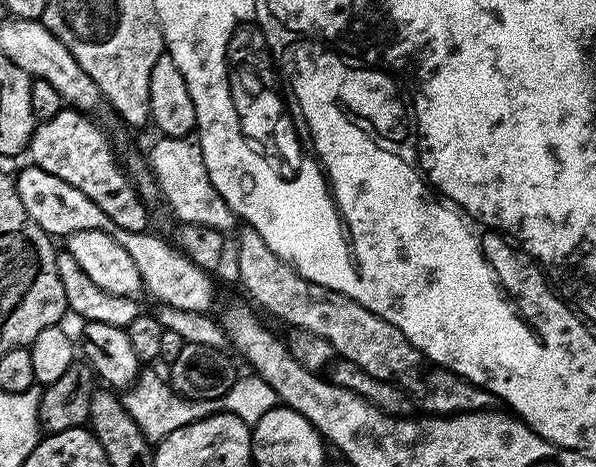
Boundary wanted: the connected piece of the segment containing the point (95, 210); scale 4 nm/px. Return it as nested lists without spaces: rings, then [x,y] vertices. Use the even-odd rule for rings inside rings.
[[[35,166],[21,168],[15,173],[18,198],[22,198],[22,206],[26,206],[26,214],[42,226],[42,230],[53,238],[67,238],[82,230],[102,230],[115,233],[118,225],[106,213],[89,193],[80,188],[70,186],[70,182],[62,182],[54,174],[46,174],[46,170]]]

